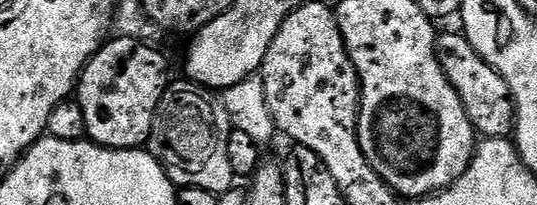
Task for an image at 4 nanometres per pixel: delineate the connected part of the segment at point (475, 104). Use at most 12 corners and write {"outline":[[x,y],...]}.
{"outline":[[465,33],[437,35],[440,68],[482,138],[514,133],[508,84]]}

